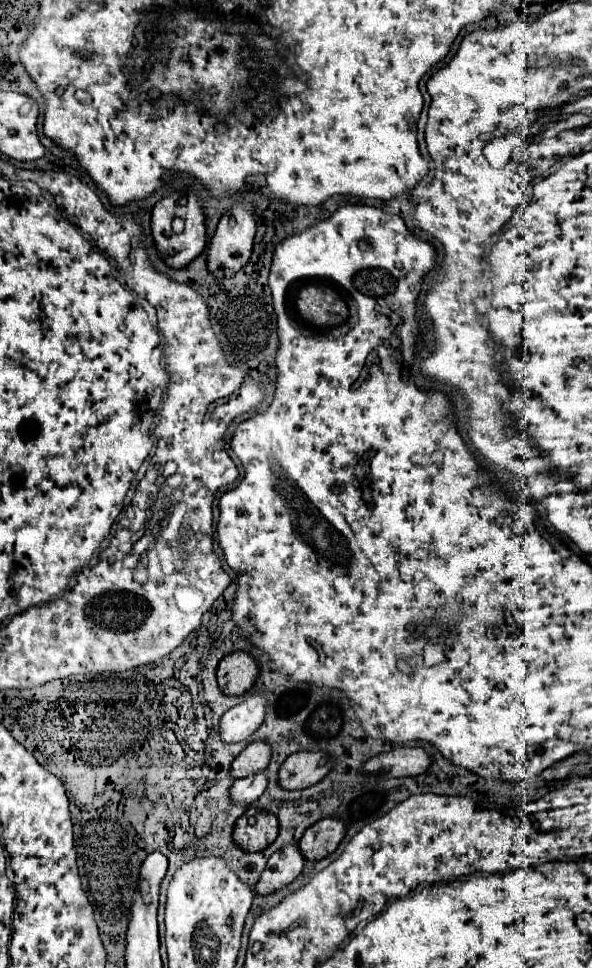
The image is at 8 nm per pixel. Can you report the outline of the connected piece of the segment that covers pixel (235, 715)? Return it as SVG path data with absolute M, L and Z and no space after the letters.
M260 692L248 694L246 700L230 708L220 718L220 740L224 744L244 742L264 720L264 696Z

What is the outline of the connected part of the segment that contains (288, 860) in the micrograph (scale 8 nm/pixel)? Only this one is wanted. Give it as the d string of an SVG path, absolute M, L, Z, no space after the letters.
M284 846L276 854L270 856L264 872L260 874L262 878L254 886L254 892L260 896L268 896L284 886L288 886L304 866L304 858L298 850L298 846Z

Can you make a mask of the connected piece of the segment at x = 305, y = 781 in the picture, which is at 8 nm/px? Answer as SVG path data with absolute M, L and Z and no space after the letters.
M296 752L278 770L278 784L284 790L302 790L320 782L332 768L328 754Z

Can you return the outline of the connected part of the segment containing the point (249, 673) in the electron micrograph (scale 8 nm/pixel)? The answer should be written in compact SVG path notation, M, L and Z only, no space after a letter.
M232 652L224 656L216 672L218 686L226 696L246 694L254 686L256 676L258 676L258 664L246 652Z

